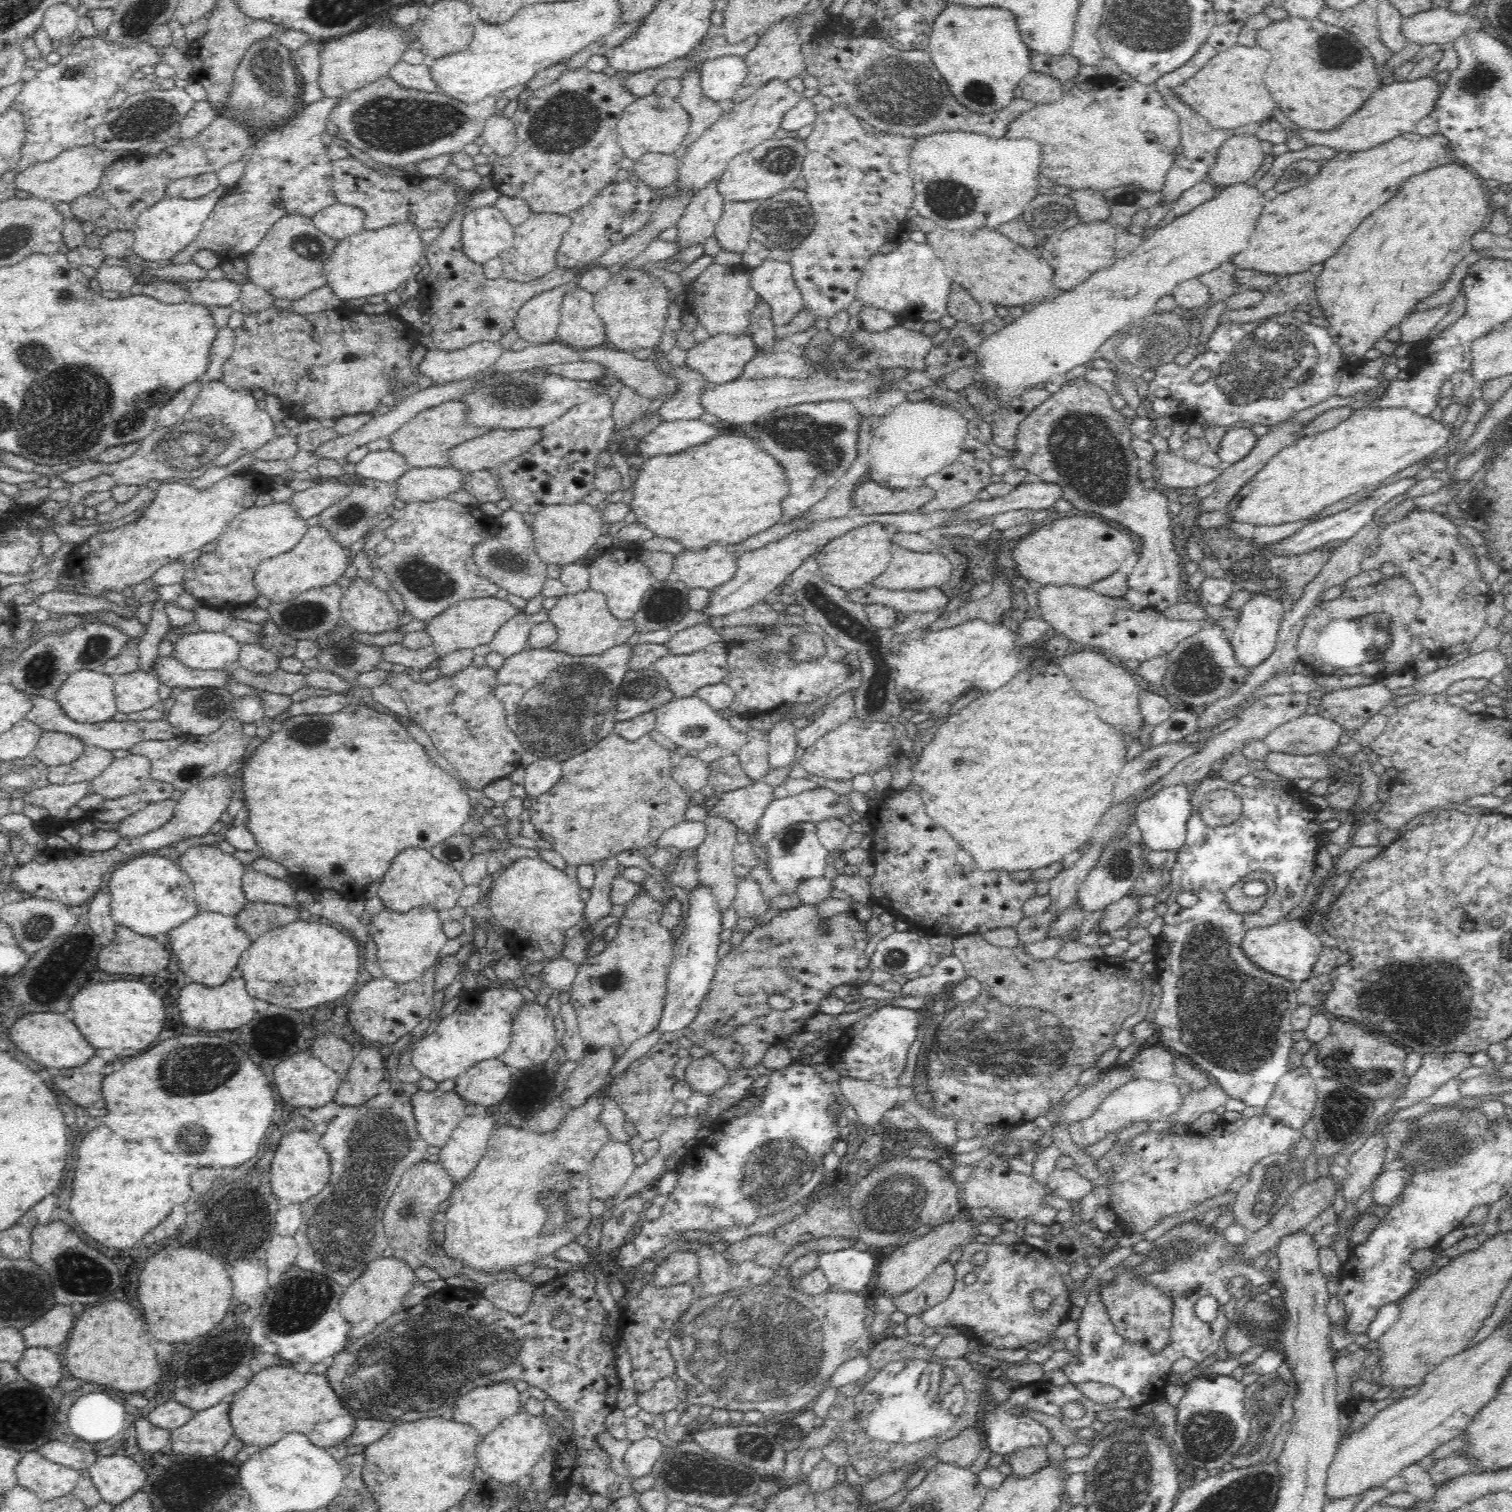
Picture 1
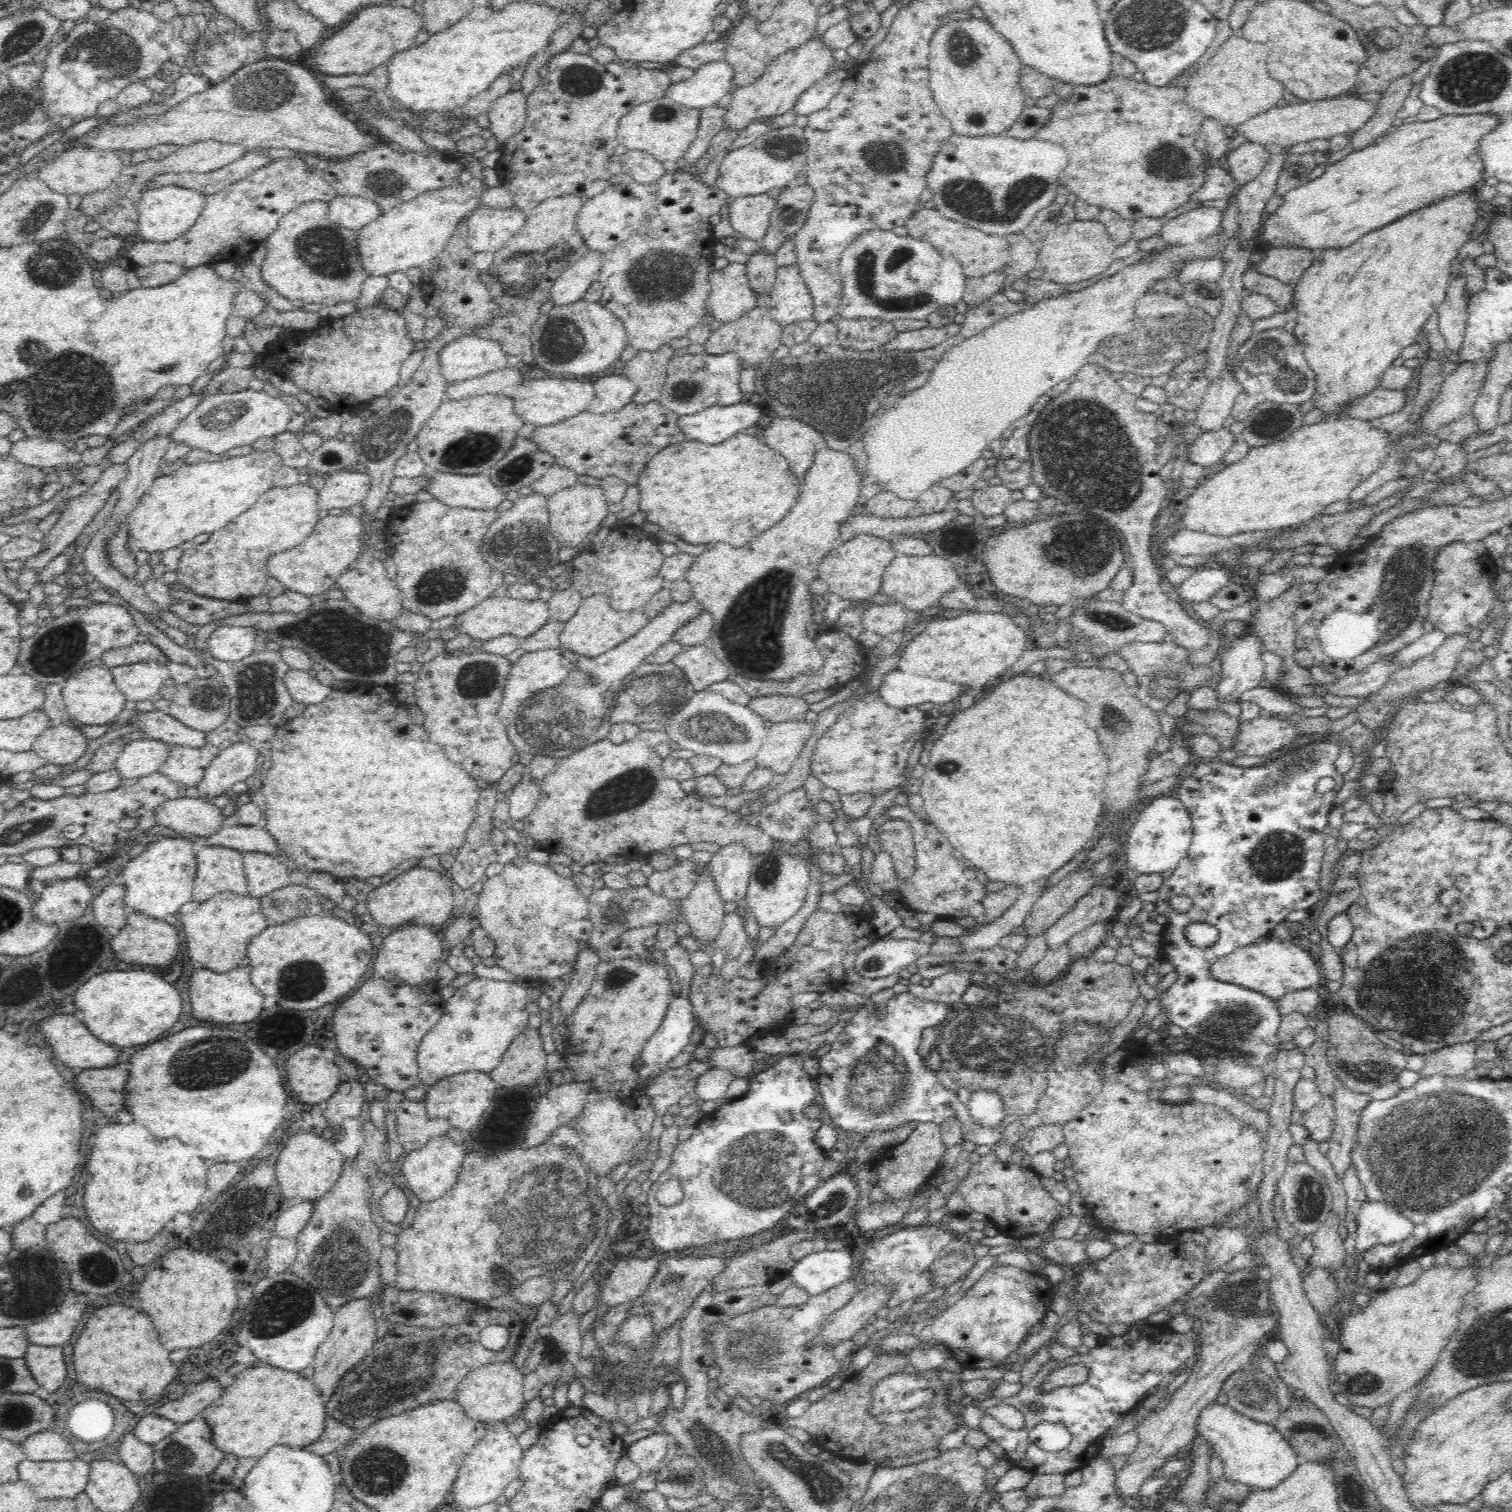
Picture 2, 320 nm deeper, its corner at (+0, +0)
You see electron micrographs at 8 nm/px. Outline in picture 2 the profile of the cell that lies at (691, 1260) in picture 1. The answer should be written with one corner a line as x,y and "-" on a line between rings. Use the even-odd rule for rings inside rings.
616,1258
616,1263
601,1286
602,1300
610,1307
645,1294
657,1274
658,1258

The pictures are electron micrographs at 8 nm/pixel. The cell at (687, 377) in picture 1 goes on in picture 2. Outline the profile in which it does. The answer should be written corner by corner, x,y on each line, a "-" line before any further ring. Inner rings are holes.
705,351
673,356
667,366
667,377
658,400
679,417
696,414
714,405
728,406
745,400
740,389
740,373
744,367
736,352
716,356

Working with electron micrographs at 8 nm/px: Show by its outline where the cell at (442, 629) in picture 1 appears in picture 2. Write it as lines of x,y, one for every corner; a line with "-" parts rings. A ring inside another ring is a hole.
488,597
480,604
462,612
456,617
453,626
456,626
458,633
464,633
472,637
472,640
490,640
502,634
513,634
518,638
525,639
538,632
540,628
551,618
548,602
538,598
536,600
516,599
512,597

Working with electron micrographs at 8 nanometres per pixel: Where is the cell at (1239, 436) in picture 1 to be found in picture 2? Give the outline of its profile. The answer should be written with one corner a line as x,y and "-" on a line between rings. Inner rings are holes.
1226,427
1202,433
1191,443
1187,442
1188,462
1204,468
1221,463
1238,439

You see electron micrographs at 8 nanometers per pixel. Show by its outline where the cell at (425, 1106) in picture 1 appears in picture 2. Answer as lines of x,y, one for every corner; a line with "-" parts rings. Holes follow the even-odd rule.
404,1098
395,1108
396,1127
402,1148
416,1151
424,1148
430,1140
446,1136
452,1128
448,1120
430,1118
423,1100
410,1101

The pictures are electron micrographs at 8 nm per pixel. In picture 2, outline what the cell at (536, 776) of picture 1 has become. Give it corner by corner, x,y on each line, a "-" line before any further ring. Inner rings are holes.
528,773
524,775
522,781
514,786
506,797
506,801
509,803
510,823
526,818
537,805
540,794
540,784
534,783

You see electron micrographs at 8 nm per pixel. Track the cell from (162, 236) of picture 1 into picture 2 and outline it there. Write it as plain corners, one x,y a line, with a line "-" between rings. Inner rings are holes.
164,186
154,190
147,189
137,207
139,211
138,236
146,242
172,242
194,226
205,204
206,196
196,190
189,190
189,188

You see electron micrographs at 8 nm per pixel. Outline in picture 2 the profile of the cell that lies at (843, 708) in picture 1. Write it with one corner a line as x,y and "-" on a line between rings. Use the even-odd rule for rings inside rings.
814,720
768,725
764,744
753,758
757,768
771,768
772,772
783,777
798,760
814,728
816,728

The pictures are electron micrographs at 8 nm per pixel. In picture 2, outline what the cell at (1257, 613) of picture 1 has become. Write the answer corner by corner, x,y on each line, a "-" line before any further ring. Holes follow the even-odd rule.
1251,631
1235,637
1229,648
1222,650
1222,679
1218,682
1217,699
1239,703
1242,694
1263,686
1265,665
1262,661
1262,652
1264,645
1260,643
1259,636

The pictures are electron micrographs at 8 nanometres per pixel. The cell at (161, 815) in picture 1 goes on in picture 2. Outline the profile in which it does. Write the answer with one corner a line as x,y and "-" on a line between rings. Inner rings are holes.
198,798
166,800
154,812
156,824
192,836
212,836
222,828
222,809

